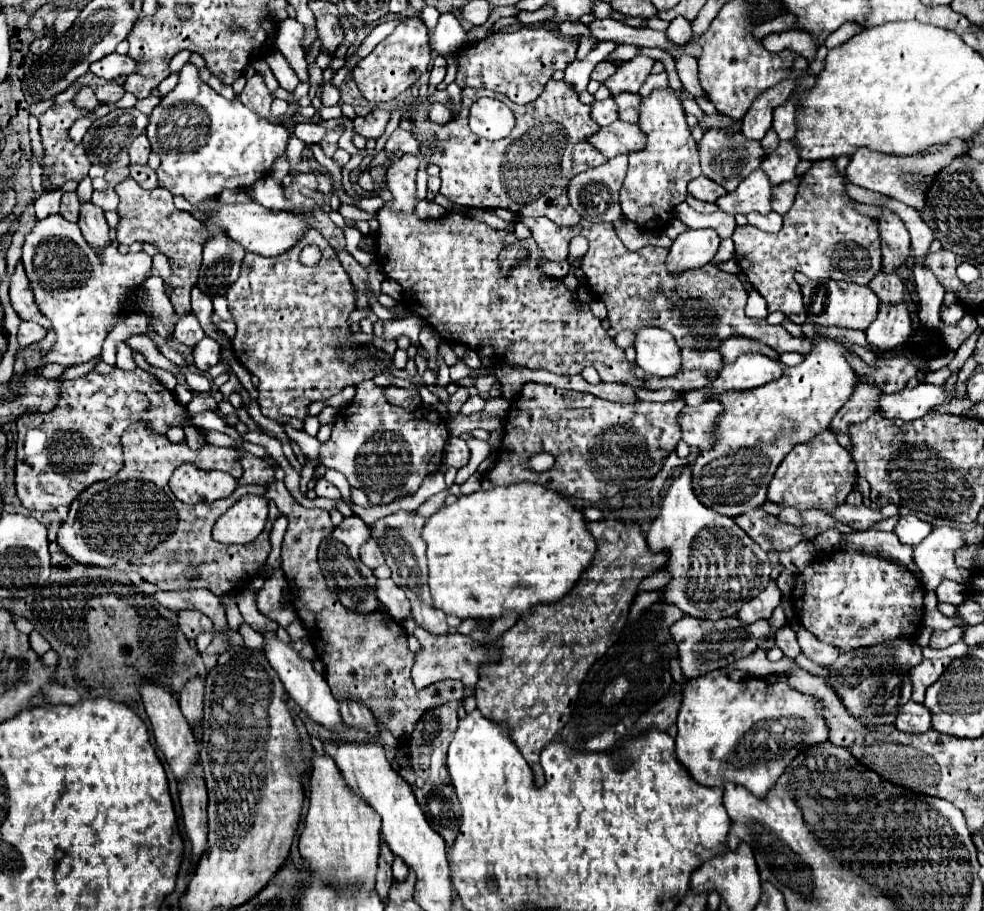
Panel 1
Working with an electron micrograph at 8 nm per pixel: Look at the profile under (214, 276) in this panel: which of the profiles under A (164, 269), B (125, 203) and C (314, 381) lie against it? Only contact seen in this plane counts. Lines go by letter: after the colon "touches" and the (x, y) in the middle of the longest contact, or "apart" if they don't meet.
A: apart
B: touches (201, 263)
C: touches (238, 274)

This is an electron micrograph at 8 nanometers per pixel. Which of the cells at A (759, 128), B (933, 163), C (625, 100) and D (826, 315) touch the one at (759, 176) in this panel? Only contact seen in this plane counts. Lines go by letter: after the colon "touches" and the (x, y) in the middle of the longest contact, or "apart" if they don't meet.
A: apart
B: apart
C: apart
D: apart

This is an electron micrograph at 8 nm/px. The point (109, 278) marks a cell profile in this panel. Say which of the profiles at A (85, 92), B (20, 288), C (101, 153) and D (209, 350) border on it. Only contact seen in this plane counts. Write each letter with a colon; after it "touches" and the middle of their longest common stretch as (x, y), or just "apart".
A: apart
B: touches (33, 296)
C: apart
D: apart

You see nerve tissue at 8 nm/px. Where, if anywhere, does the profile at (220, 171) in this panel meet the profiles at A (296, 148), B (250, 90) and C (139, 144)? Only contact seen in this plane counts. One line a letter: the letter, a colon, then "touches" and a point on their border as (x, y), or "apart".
A: touches (287, 144)
B: touches (257, 114)
C: touches (148, 141)

